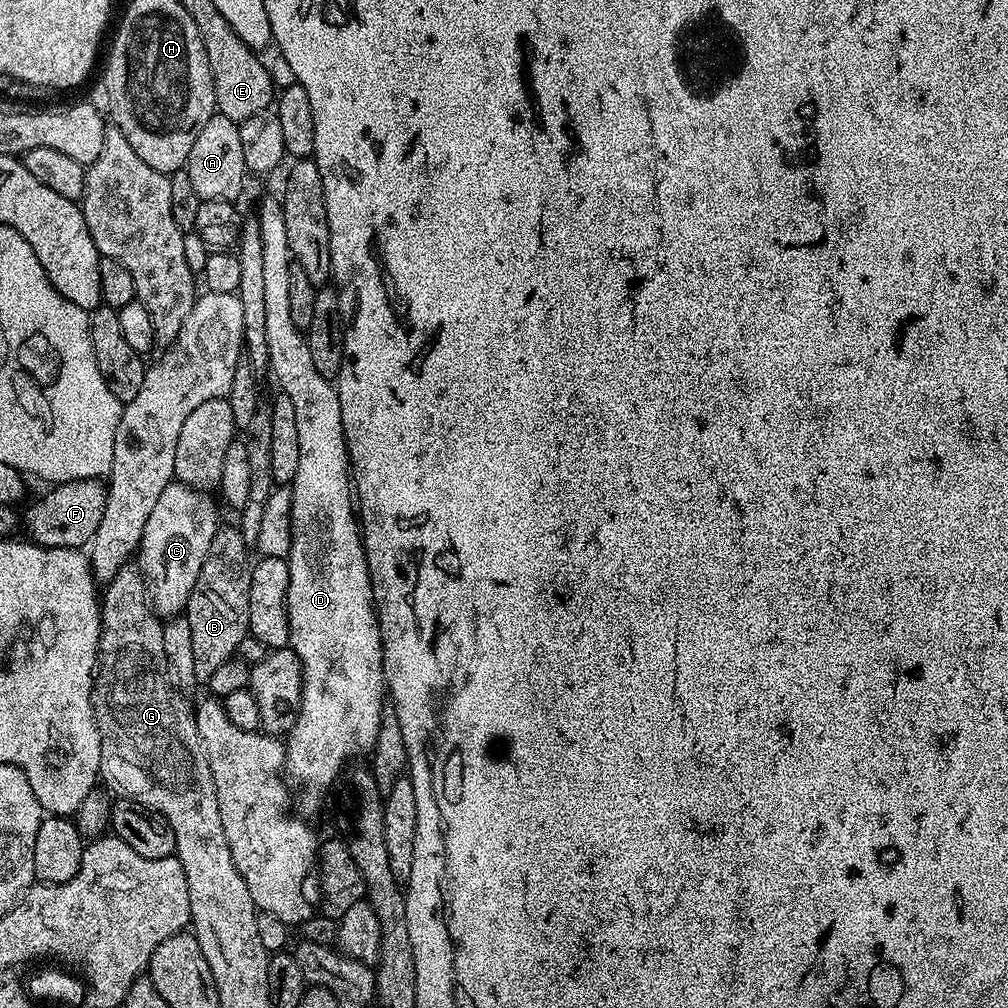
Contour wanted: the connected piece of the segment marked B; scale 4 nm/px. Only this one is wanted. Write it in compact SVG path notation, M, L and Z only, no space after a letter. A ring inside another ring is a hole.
M220 527L214 534L214 542L210 542L210 550L206 554L206 562L202 562L198 582L194 582L194 590L188 599L186 615L190 622L190 638L194 645L194 674L197 681L207 682L225 662L233 659L240 651L242 638L250 634L248 619L250 618L250 578L253 561L248 560L248 552L250 552L250 546L244 541L239 527Z

